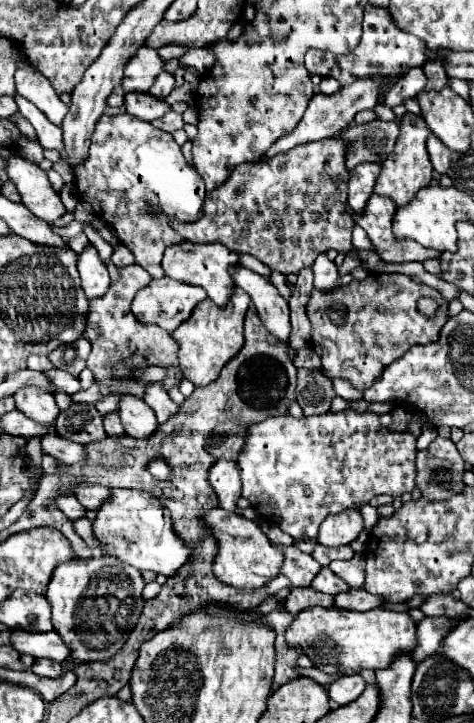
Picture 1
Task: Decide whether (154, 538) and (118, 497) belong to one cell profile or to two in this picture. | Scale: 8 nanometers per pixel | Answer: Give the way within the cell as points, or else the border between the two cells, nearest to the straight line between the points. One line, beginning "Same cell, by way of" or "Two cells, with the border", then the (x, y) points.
Same cell, by way of (143, 527), (132, 521)

